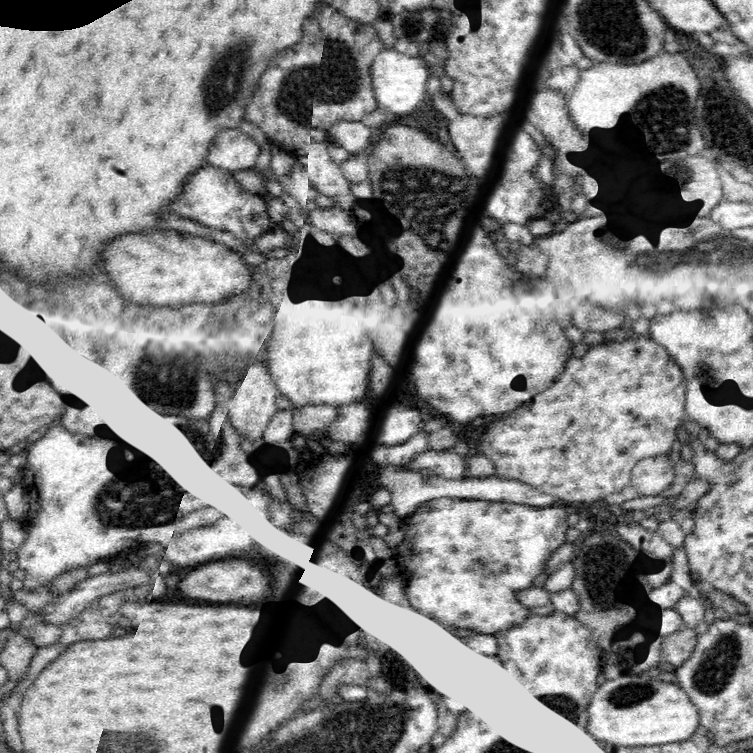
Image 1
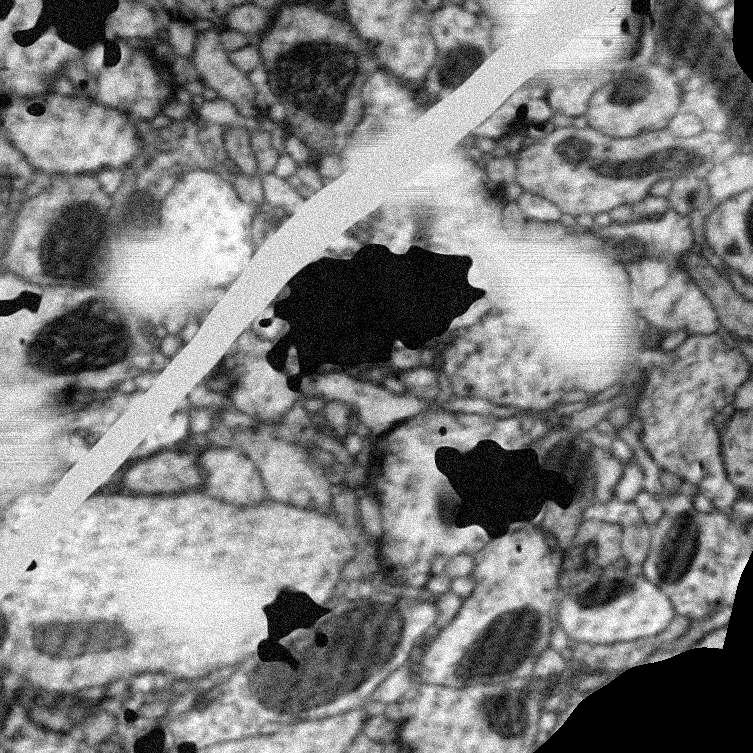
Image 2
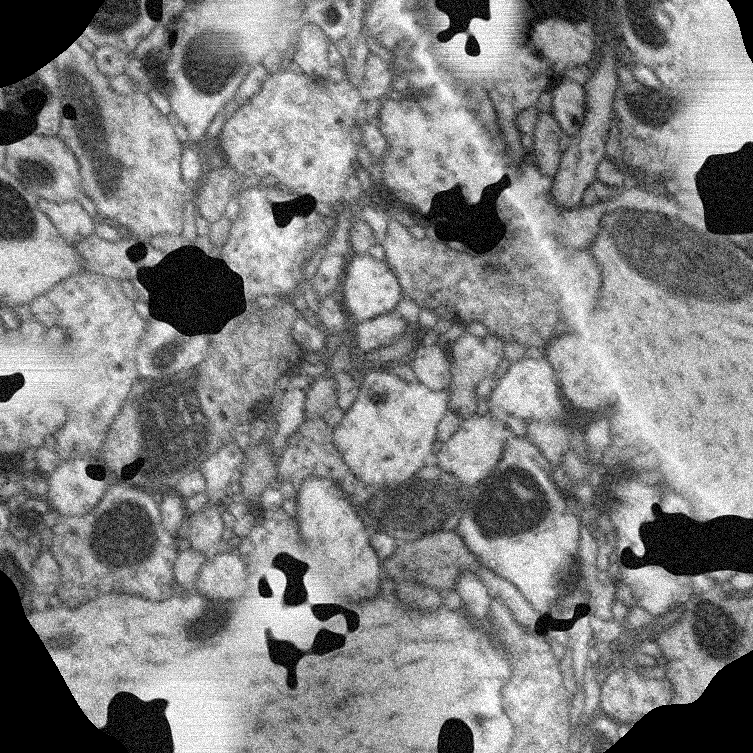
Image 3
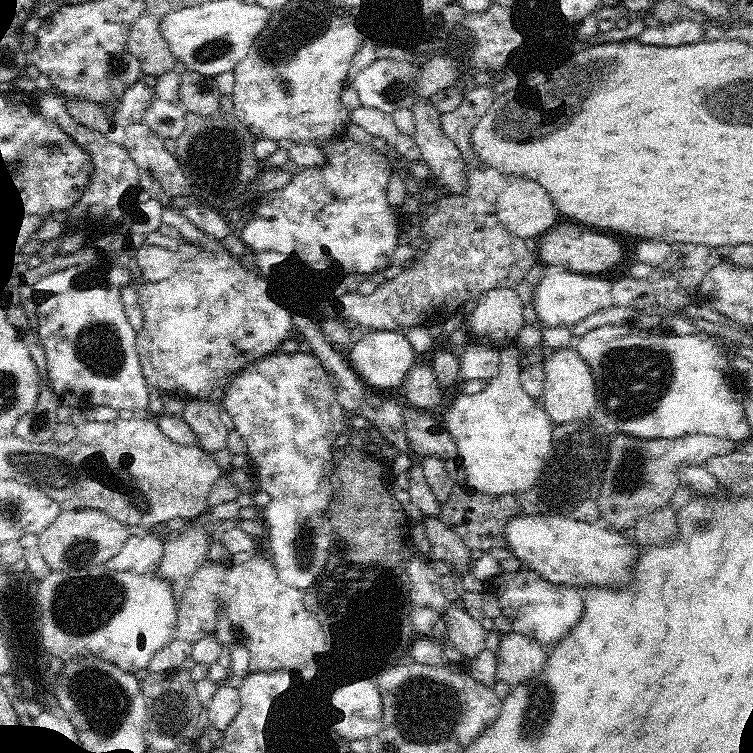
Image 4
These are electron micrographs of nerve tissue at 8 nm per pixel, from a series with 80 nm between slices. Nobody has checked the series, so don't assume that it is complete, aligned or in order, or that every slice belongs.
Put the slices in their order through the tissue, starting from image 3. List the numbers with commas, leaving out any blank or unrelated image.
3, 4, 1, 2

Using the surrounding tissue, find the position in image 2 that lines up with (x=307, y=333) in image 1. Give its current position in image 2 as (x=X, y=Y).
(x=191, y=231)

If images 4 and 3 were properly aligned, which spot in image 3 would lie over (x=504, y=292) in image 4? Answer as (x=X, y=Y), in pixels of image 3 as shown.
(x=500, y=345)

